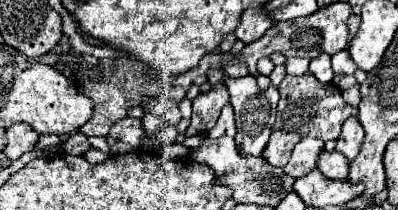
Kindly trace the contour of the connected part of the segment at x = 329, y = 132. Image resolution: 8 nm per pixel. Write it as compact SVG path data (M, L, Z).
M309 72L301 76L287 74L279 84L279 94L281 94L279 102L285 102L285 106L279 106L277 120L271 128L271 140L263 150L263 158L273 166L283 168L289 162L293 146L307 136L321 138L321 140L337 140L343 122L349 116L357 116L357 108L345 104L345 100L341 98L341 90L335 84L319 84L319 80L315 80L315 76L311 76Z

